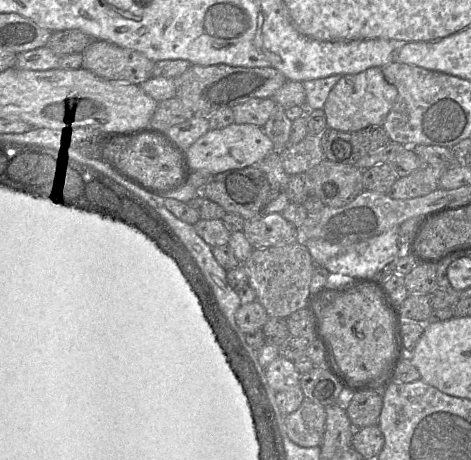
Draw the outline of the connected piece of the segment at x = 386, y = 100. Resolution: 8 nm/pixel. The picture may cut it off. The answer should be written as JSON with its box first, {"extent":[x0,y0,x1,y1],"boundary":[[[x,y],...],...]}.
{"extent":[323,67,397,132],"boundary":[[[370,67],[357,74],[345,74],[331,89],[323,111],[327,127],[344,132],[353,132],[369,126],[382,126],[397,98],[397,88],[386,81],[382,68]]]}

